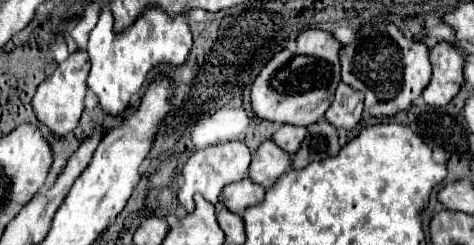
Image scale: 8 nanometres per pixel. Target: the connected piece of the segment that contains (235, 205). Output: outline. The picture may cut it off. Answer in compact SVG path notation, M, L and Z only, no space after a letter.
M244 177L238 183L228 185L222 193L222 205L238 215L242 215L248 207L258 205L260 201L264 201L264 187L256 185L248 177Z

